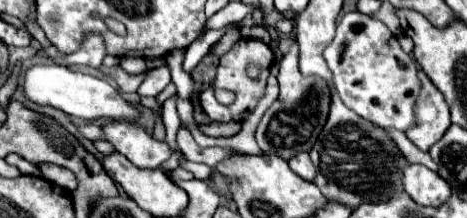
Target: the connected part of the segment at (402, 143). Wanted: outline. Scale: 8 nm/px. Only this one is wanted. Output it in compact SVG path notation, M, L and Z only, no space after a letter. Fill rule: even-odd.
M387 129L387 133L389 133L389 137L397 143L397 147L401 149L401 153L409 159L409 163L421 163L421 165L425 165L425 167L429 167L429 169L437 171L437 163L435 163L435 161L431 161L429 153L425 153L425 151L417 149L417 147L407 139L407 135L405 135L405 133L395 131L395 129Z

